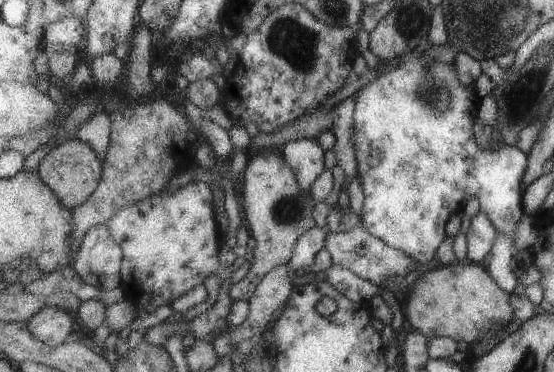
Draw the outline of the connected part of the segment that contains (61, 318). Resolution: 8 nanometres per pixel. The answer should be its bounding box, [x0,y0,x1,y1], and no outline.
[29,307,76,345]

